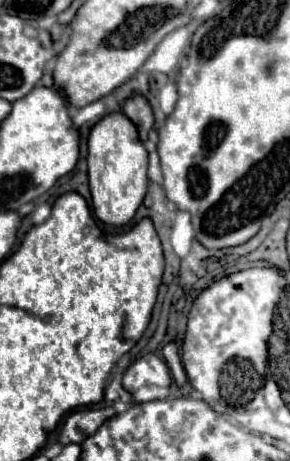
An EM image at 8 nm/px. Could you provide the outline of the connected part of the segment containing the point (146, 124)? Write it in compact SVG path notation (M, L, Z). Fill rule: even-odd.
M133 94L125 100L123 104L123 112L125 116L129 116L129 120L137 126L141 140L147 140L149 130L153 128L153 110L149 106L149 102L145 100L145 96L141 94Z

